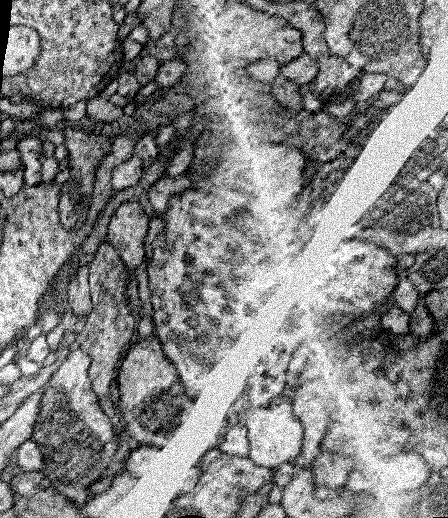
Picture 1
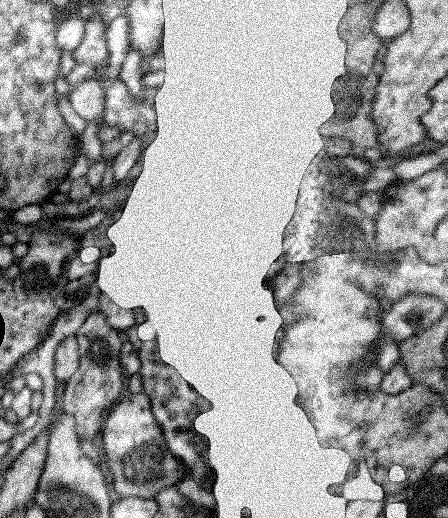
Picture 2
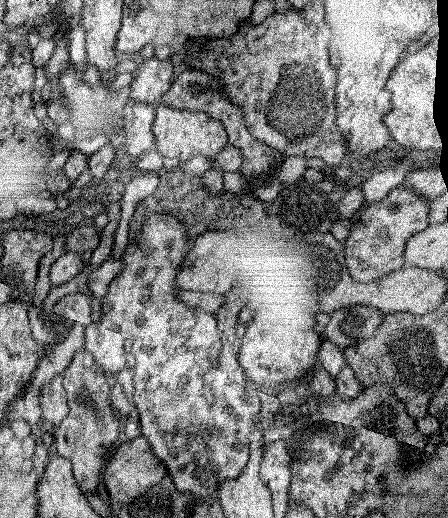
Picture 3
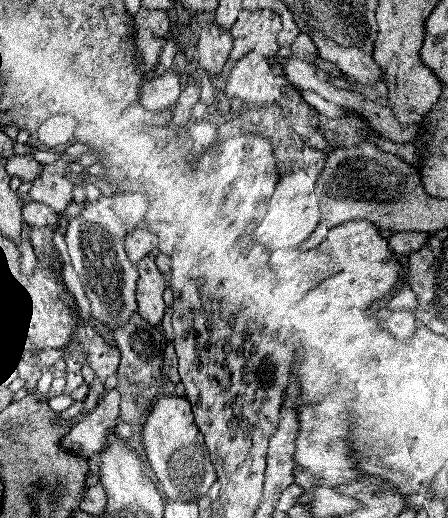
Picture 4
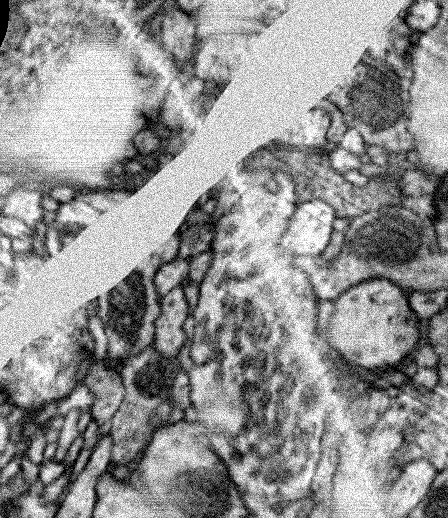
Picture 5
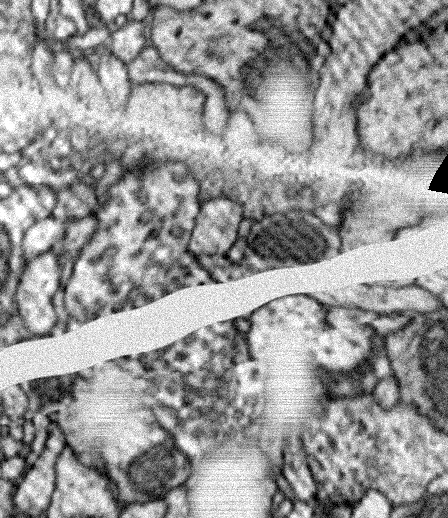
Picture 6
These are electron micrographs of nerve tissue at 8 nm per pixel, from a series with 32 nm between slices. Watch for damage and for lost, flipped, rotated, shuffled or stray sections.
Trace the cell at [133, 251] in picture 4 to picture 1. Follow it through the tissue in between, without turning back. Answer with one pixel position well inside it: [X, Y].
[130, 172]

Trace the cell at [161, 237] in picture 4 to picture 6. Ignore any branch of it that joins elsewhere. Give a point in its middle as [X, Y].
[79, 234]

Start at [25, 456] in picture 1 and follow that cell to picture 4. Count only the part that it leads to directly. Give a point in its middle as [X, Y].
[96, 498]

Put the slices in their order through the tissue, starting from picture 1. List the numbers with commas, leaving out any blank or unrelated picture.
1, 3, 2, 6, 5, 4

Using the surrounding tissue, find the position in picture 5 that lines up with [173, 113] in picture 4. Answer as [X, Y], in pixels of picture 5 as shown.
[166, 107]

